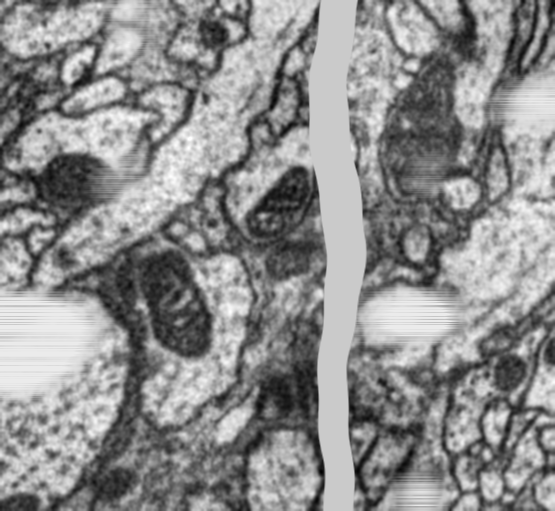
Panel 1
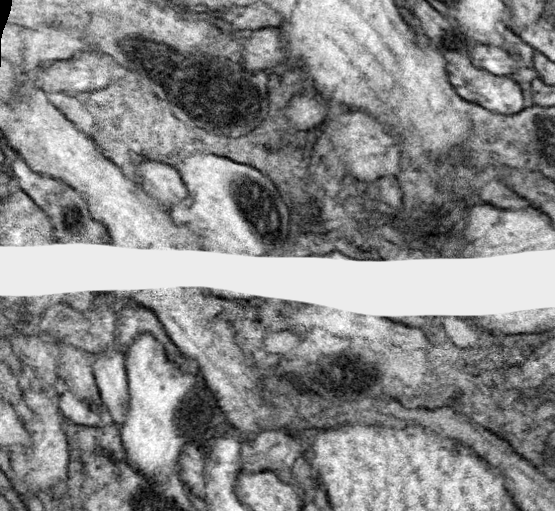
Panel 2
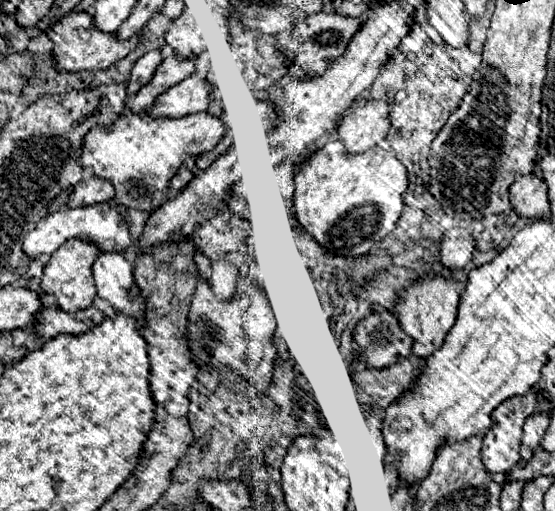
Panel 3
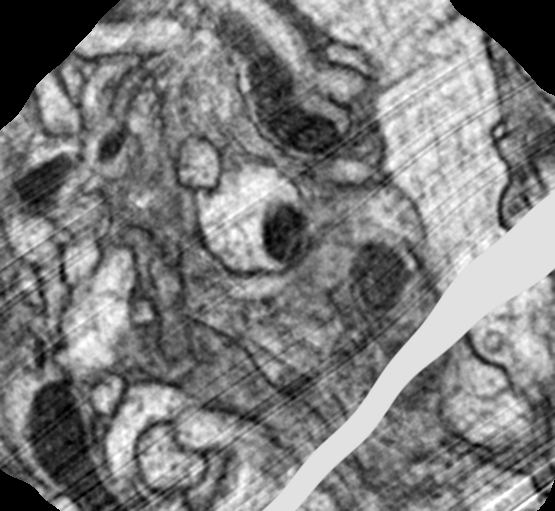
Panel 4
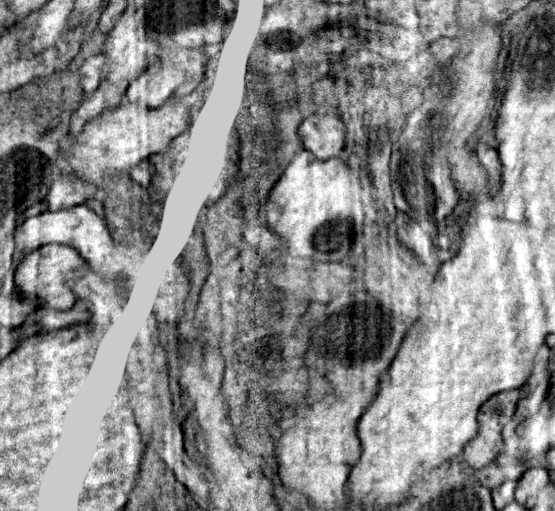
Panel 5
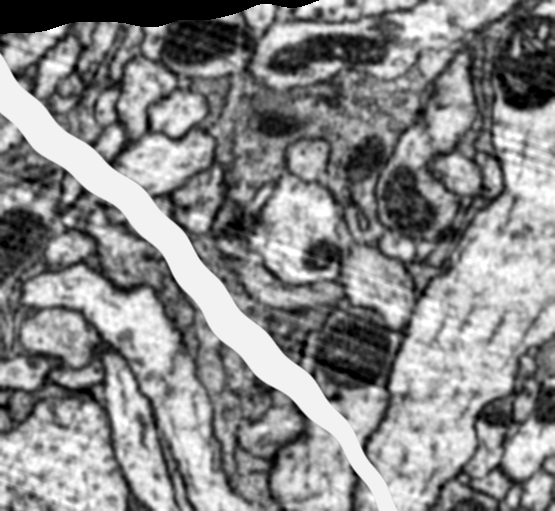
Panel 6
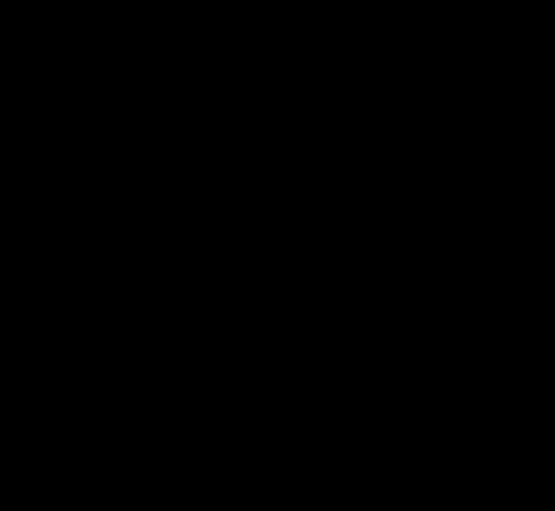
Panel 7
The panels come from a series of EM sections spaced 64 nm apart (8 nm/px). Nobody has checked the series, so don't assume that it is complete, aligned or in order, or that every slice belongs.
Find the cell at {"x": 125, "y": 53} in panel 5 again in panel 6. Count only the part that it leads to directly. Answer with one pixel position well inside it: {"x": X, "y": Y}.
{"x": 144, "y": 82}

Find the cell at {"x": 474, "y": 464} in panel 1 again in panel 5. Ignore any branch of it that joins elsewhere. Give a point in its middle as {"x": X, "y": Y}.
{"x": 503, "y": 496}

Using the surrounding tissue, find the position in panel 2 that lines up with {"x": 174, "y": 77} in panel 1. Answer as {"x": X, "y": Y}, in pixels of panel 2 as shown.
{"x": 111, "y": 313}

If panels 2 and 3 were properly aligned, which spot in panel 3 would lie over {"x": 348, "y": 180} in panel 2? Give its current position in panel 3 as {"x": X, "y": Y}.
{"x": 395, "y": 310}

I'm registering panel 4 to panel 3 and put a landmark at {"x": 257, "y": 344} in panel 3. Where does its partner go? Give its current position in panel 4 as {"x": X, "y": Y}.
{"x": 336, "y": 352}

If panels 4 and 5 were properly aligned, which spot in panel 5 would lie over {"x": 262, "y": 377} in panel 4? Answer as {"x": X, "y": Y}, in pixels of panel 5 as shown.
{"x": 194, "y": 302}

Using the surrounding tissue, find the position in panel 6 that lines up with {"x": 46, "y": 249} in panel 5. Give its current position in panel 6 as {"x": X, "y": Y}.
{"x": 47, "y": 312}

